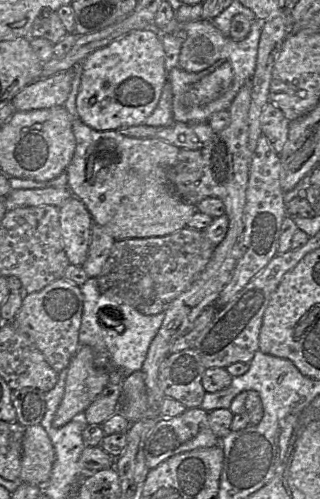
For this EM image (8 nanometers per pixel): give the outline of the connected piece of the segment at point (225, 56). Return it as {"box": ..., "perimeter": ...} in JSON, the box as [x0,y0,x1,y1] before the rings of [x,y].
{"box":[161,18,265,83],"perimeter":[[[175,18],[165,27],[162,27],[161,31],[168,34],[176,33],[180,30],[187,32],[187,39],[183,42],[178,64],[178,67],[184,71],[200,72],[218,60],[225,60],[231,64],[233,70],[237,70],[237,63],[240,68],[242,65],[245,83],[249,83],[255,72],[259,41],[264,23],[265,21],[253,22],[250,33],[241,41],[235,41],[231,37],[224,35],[212,20],[204,18],[189,22],[179,22]]]}

